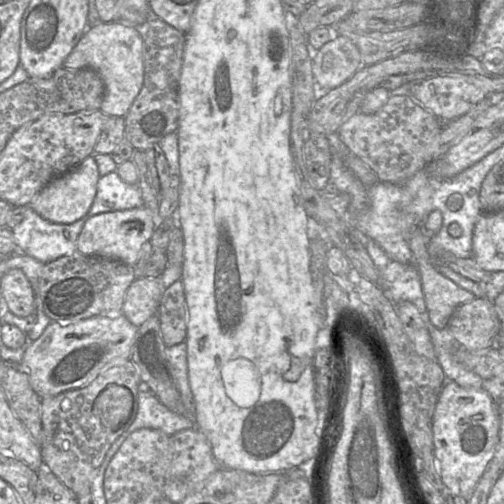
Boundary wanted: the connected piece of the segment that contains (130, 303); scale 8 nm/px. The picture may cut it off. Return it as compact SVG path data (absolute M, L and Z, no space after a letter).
M137 277L126 291L122 314L137 328L158 314L165 288L160 278Z

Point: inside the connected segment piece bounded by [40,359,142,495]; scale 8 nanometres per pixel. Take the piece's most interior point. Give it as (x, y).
(73, 445)

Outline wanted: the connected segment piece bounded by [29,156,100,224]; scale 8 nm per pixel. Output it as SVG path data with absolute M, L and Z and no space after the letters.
M89 156L74 169L52 179L32 199L29 207L49 222L71 224L83 218L89 211L96 195L99 178L100 175L94 157Z

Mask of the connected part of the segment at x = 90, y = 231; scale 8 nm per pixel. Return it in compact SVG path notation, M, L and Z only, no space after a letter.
M144 205L129 210L100 213L85 222L77 239L77 251L83 255L118 260L134 267L142 245L149 242L154 230L155 215Z

